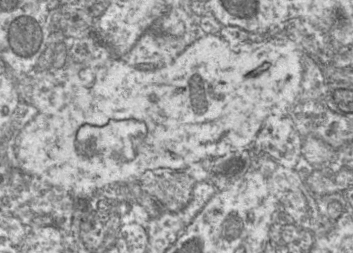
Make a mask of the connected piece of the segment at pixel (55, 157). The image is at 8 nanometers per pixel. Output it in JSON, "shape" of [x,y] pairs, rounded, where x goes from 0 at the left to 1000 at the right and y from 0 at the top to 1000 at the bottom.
{"shape":[[[569,130],[569,142],[558,150],[544,174],[538,174],[533,186],[527,186],[482,253],[465,257],[456,265],[433,269],[428,277],[399,277],[388,265],[377,265],[363,257],[343,225],[334,229],[317,229],[306,241],[306,249],[283,269],[244,269],[224,281],[218,292],[190,292],[190,300],[164,300],[153,296],[161,312],[159,340],[150,352],[150,368],[144,372],[144,411],[133,423],[133,431],[122,431],[122,439],[108,439],[108,447],[96,458],[96,466],[79,482],[51,526],[45,538],[45,628],[51,636],[51,664],[74,688],[102,696],[113,704],[116,711],[181,747],[190,755],[218,798],[232,798],[238,806],[238,838],[241,830],[241,806],[269,779],[272,759],[306,731],[314,727],[363,727],[371,719],[391,719],[397,700],[411,676],[431,676],[442,668],[479,668],[479,672],[550,672],[552,660],[564,664],[564,648],[581,628],[581,625],[618,625],[637,609],[646,609],[652,601],[663,597],[714,597],[714,617],[722,625],[734,625],[737,617],[759,617],[771,625],[785,644],[782,664],[782,692],[790,696],[790,787],[793,787],[793,826],[810,838],[819,854],[830,862],[833,885],[839,885],[850,905],[867,905],[890,929],[915,929],[929,921],[943,889],[946,874],[924,874],[915,870],[912,846],[904,834],[901,802],[898,802],[898,779],[890,775],[864,723],[864,696],[867,688],[853,688],[844,676],[836,672],[836,660],[850,636],[850,625],[856,621],[856,569],[858,569],[858,545],[850,538],[844,518],[836,506],[836,494],[830,486],[830,474],[822,462],[822,439],[824,427],[847,372],[850,360],[850,332],[856,316],[856,237],[861,225],[861,206],[850,186],[844,186],[830,166],[810,166],[810,170],[771,170],[771,166],[739,166],[739,170],[717,170],[717,166],[691,166],[683,174],[654,174],[646,162],[635,158],[620,134],[581,134]]]}

